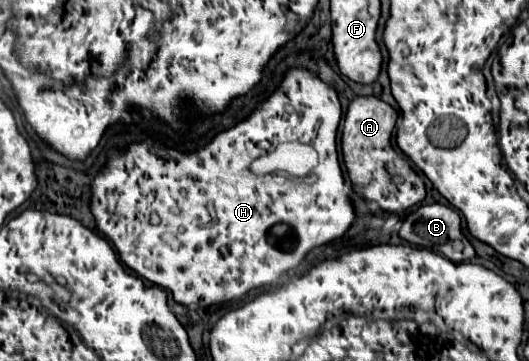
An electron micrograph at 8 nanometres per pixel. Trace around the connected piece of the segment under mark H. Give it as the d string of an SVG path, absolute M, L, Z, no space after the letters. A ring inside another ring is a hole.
M293 67L285 73L283 81L279 83L279 87L273 91L273 95L269 95L267 99L259 101L257 107L251 111L249 117L245 117L243 121L239 121L237 125L233 125L231 129L223 131L223 133L217 133L207 145L191 151L191 153L185 153L185 151L179 151L179 149L171 149L167 147L161 139L157 137L147 137L143 141L133 141L129 143L125 149L111 149L107 153L107 163L101 167L101 171L97 173L97 177L93 179L91 183L91 213L95 217L95 223L97 223L97 229L115 245L121 261L131 269L135 271L137 275L149 279L151 283L163 287L163 289L169 289L175 297L177 303L181 305L199 305L199 307L209 307L209 305L217 305L217 303L225 303L225 301L233 301L233 299L241 299L245 293L249 293L251 289L257 289L257 287L265 287L265 285L273 285L279 281L281 275L285 275L289 269L295 269L297 265L301 265L301 261L305 259L305 255L315 249L315 247L321 247L321 245L327 245L331 243L333 239L339 239L343 237L357 213L355 213L355 207L353 207L353 201L349 197L349 191L347 191L347 183L345 183L345 177L343 177L343 171L341 171L341 165L339 165L339 155L337 155L337 129L339 129L339 121L341 121L341 99L339 99L339 93L335 89L335 85L331 83L325 83L315 71L311 69L303 69L303 67ZM283 141L299 141L299 143L307 143L311 147L315 147L315 151L319 153L319 165L313 169L311 175L303 177L303 179L293 179L285 173L275 173L275 175L263 175L263 177L257 177L249 171L249 163L253 159L257 159L259 155L263 153L269 153L273 151L279 143Z

